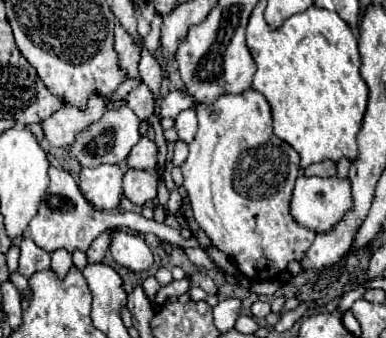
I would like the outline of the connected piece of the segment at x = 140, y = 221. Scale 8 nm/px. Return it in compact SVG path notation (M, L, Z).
M49 167L49 179L51 179L51 185L45 191L45 197L43 197L43 201L39 205L37 215L29 223L29 237L41 249L45 249L47 253L53 253L57 249L67 249L69 253L73 253L73 251L87 251L87 247L105 229L111 229L111 227L115 227L115 229L133 229L133 231L139 231L139 233L155 233L157 237L169 241L171 245L181 245L181 247L195 243L195 239L185 241L175 227L169 227L169 225L159 223L159 221L149 221L143 215L137 215L137 213L109 213L109 211L95 209L85 199L85 195L79 191L75 179L67 171L63 171L63 169Z

